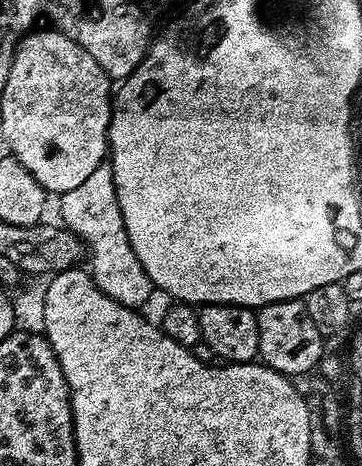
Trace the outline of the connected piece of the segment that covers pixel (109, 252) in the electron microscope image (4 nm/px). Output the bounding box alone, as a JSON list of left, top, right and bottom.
[60,162,155,310]

